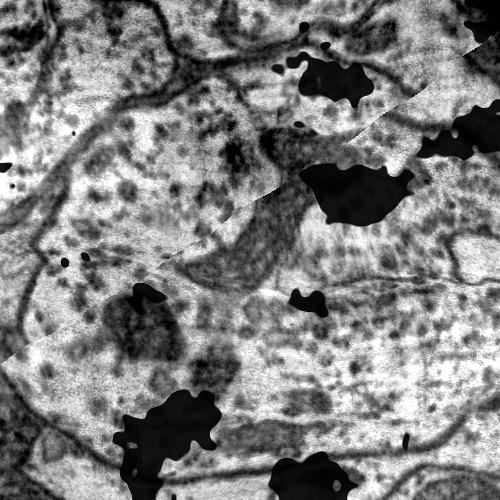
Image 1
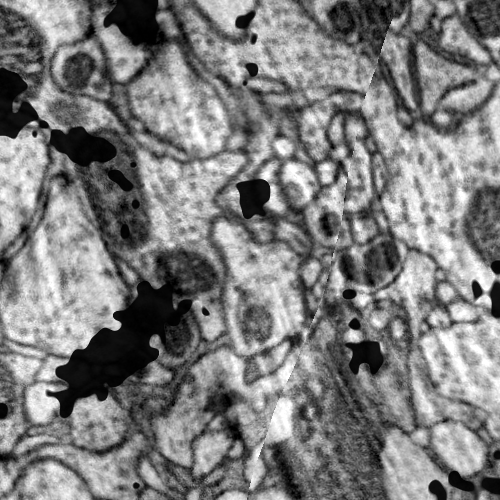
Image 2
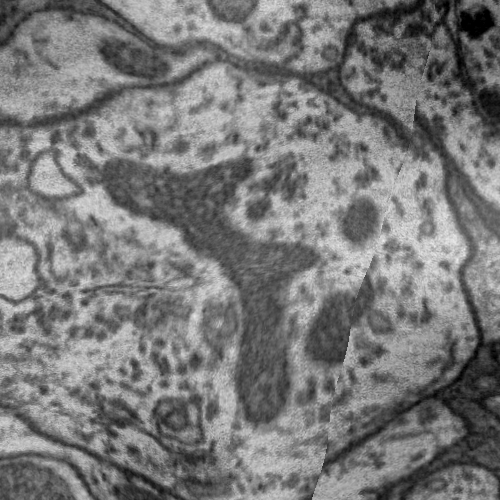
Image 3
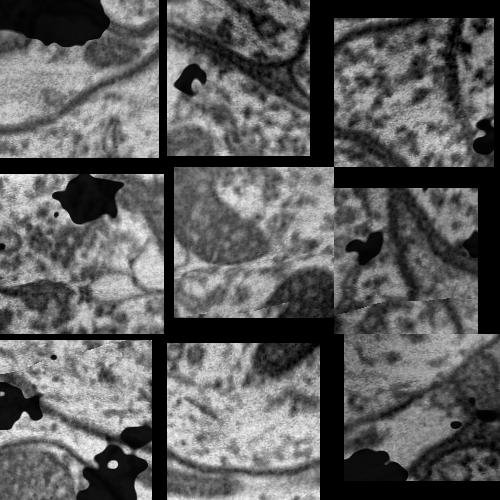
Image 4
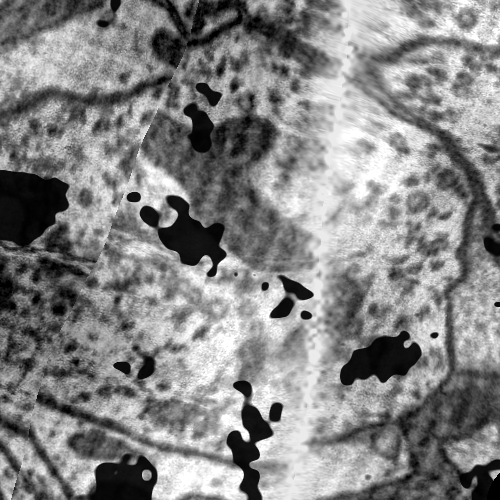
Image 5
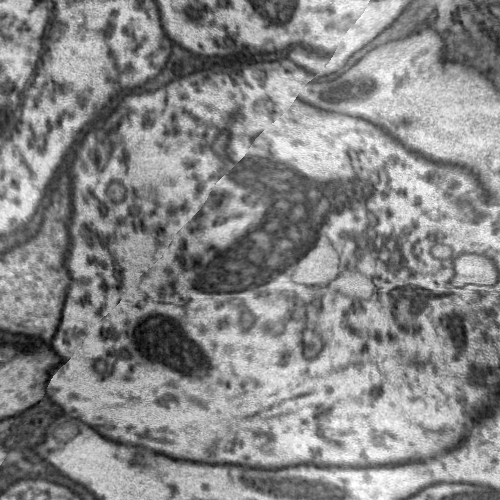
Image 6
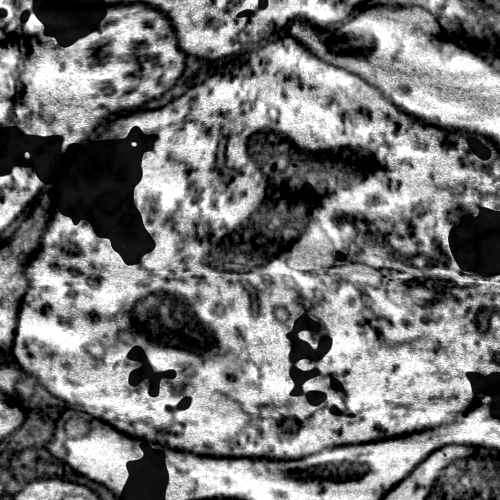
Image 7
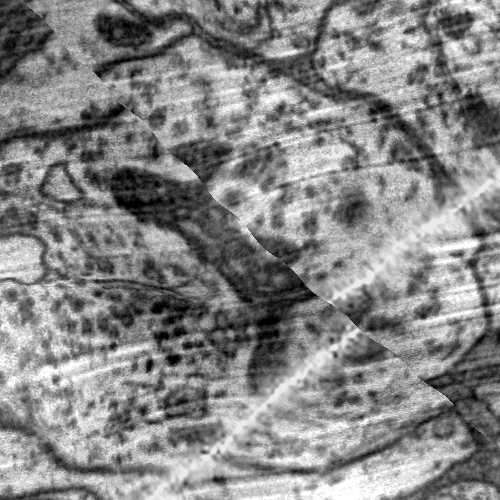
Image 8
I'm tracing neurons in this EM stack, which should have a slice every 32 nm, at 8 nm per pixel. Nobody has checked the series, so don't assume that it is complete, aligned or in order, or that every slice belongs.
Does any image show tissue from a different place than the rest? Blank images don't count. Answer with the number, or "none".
2

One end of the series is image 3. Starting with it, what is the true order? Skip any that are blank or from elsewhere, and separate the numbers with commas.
3, 8, 1, 5, 7, 6, 4

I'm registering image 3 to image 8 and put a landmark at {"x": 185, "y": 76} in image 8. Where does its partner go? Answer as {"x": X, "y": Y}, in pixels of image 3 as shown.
{"x": 209, "y": 103}

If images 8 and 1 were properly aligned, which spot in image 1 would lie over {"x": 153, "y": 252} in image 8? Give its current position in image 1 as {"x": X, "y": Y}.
{"x": 332, "y": 236}

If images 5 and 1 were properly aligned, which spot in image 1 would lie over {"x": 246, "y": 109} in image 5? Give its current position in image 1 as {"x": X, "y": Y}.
{"x": 283, "y": 120}

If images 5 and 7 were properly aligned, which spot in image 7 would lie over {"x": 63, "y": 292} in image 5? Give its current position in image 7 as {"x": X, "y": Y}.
{"x": 425, "y": 304}

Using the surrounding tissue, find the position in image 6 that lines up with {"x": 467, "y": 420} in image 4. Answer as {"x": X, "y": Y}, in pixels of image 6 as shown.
{"x": 45, "y": 453}

